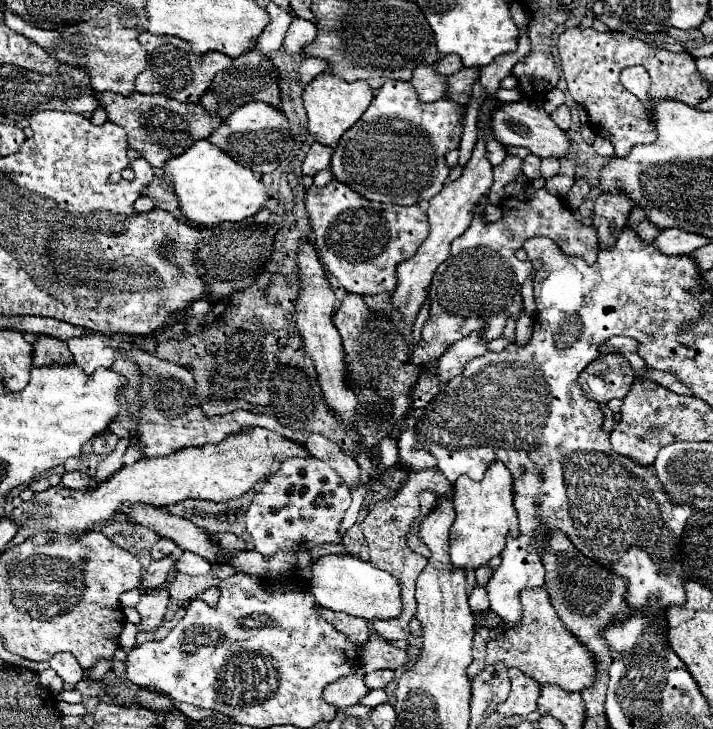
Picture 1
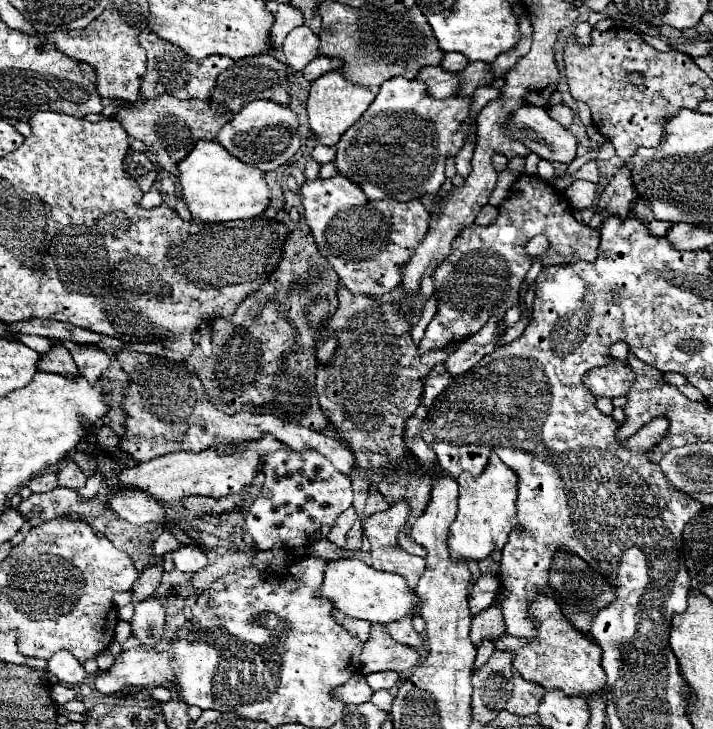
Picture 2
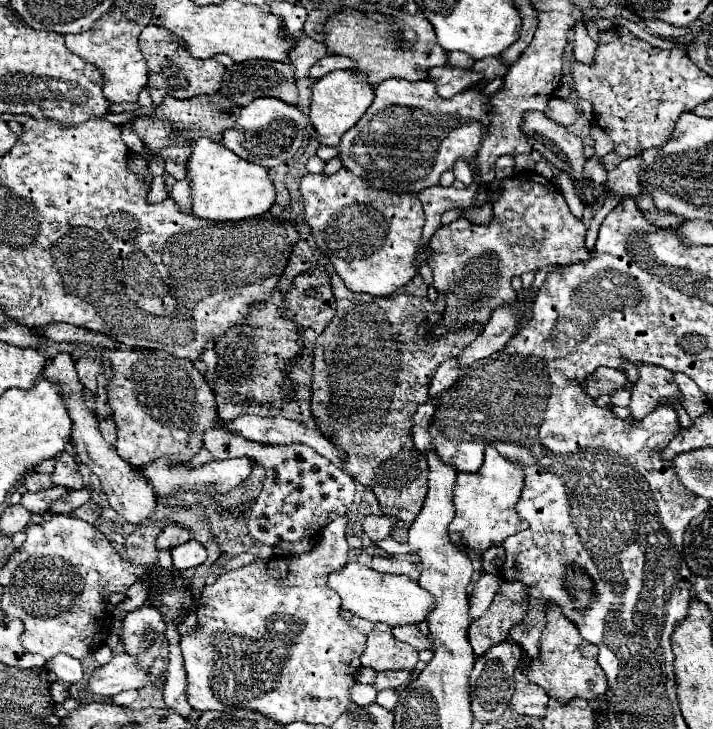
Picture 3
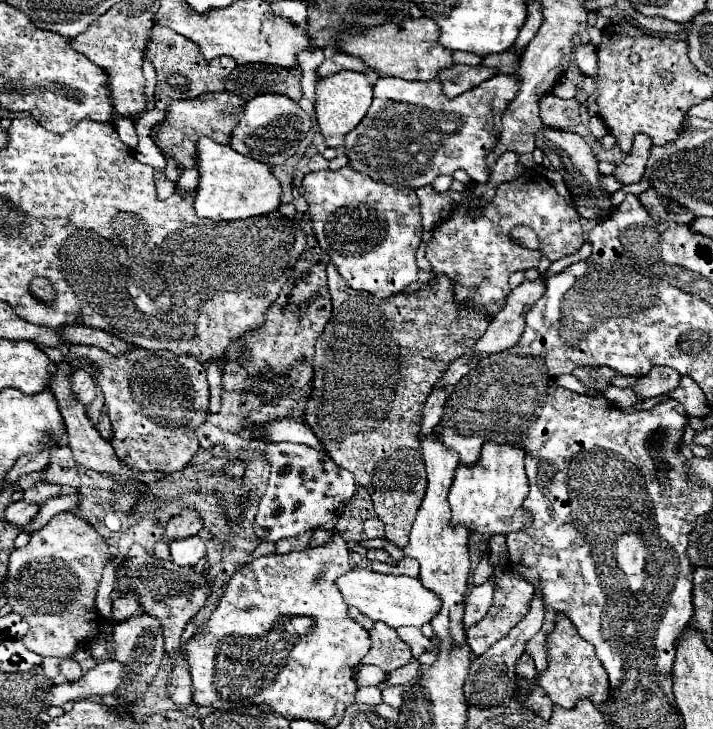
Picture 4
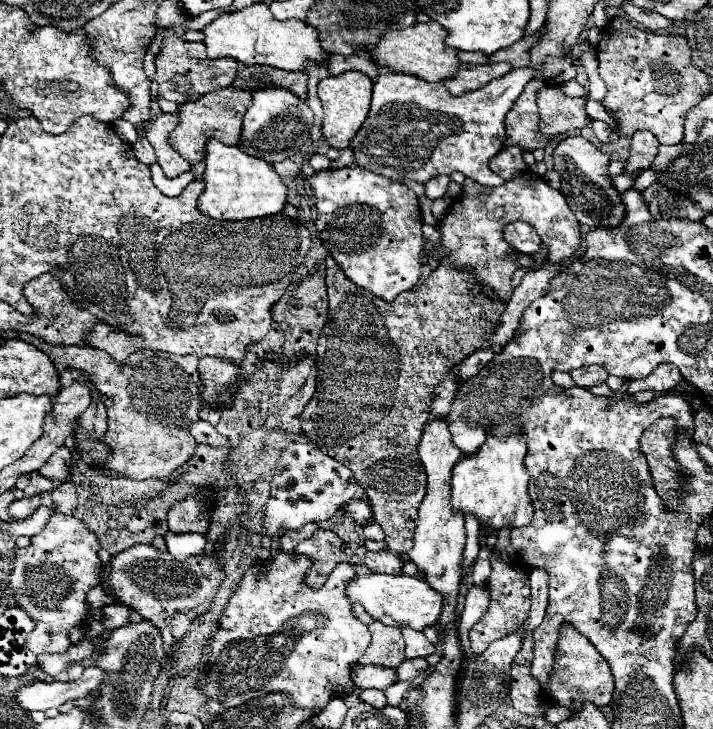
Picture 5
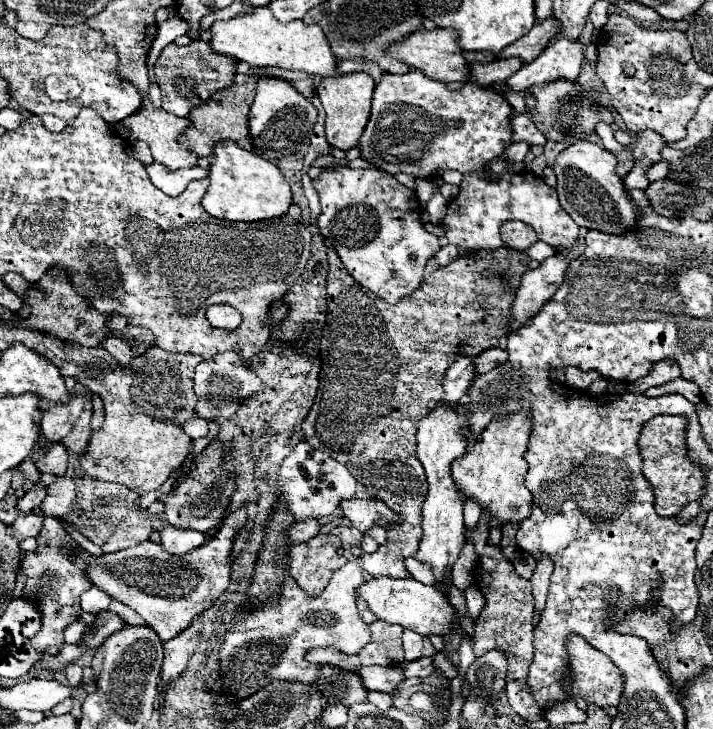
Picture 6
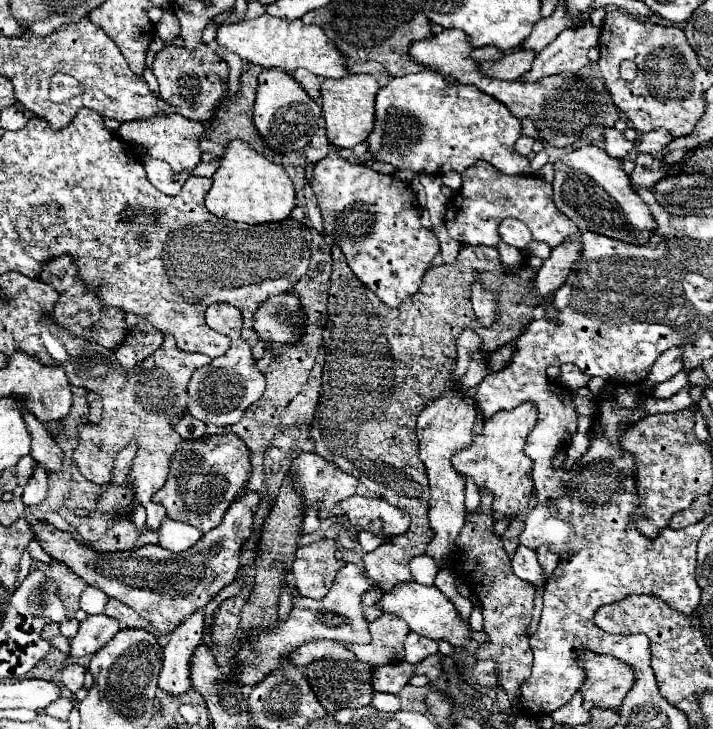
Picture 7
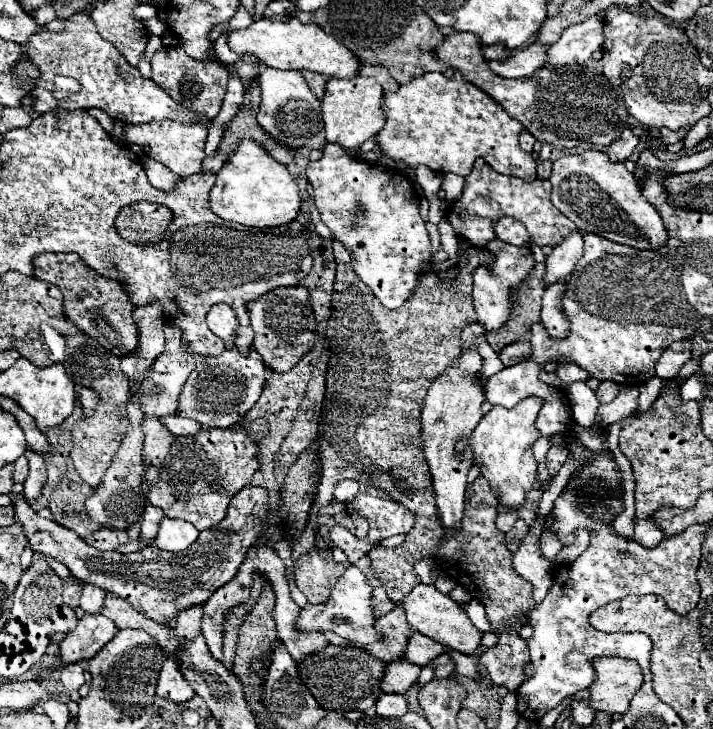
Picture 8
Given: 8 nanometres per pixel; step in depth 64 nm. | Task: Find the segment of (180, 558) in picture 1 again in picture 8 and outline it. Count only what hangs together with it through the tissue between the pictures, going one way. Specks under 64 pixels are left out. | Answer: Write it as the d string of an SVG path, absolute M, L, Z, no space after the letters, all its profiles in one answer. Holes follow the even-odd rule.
M162 518L154 546L160 550L180 552L180 550L186 550L198 538L198 534L200 532L186 520Z

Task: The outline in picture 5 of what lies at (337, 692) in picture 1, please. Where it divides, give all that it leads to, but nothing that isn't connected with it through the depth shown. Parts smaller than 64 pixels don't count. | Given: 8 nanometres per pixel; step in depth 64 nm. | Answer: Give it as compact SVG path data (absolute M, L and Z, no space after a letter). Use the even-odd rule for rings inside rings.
M362 690L358 698L360 698L362 702L366 702L366 704L372 704L374 708L384 708L384 706L388 706L386 696L384 696L382 690Z

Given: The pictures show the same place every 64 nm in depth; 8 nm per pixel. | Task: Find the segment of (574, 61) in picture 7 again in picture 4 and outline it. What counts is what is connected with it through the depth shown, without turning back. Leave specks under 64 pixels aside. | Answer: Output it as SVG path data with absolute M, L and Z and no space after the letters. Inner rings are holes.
M498 74L486 80L476 90L468 90L462 96L446 98L440 82L416 82L402 80L396 76L378 78L374 84L374 100L364 120L346 136L346 154L350 166L358 172L372 176L384 184L400 188L420 188L432 184L440 174L454 174L456 170L468 172L478 184L490 182L490 170L486 166L486 154L494 150L502 130L502 112L508 108L516 92L520 90L520 78L516 74Z

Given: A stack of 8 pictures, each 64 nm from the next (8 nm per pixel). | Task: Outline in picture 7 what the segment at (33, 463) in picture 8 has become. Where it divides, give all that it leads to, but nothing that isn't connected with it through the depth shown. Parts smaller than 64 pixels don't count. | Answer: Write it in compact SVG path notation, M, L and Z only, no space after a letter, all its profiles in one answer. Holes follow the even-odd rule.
M36 464L28 484L24 486L24 494L22 494L24 506L36 506L46 498L46 490L48 490L48 482L46 482L48 478L46 476L48 476L46 470Z

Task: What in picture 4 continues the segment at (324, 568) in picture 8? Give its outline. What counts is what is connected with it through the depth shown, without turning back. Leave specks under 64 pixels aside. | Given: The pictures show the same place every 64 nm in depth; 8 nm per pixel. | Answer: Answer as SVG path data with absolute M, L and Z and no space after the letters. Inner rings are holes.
M316 528L314 530L314 536L310 538L310 542L308 542L308 548L316 548L316 546L324 546L324 544L328 544L330 542L330 534L328 532L324 532L324 528Z

